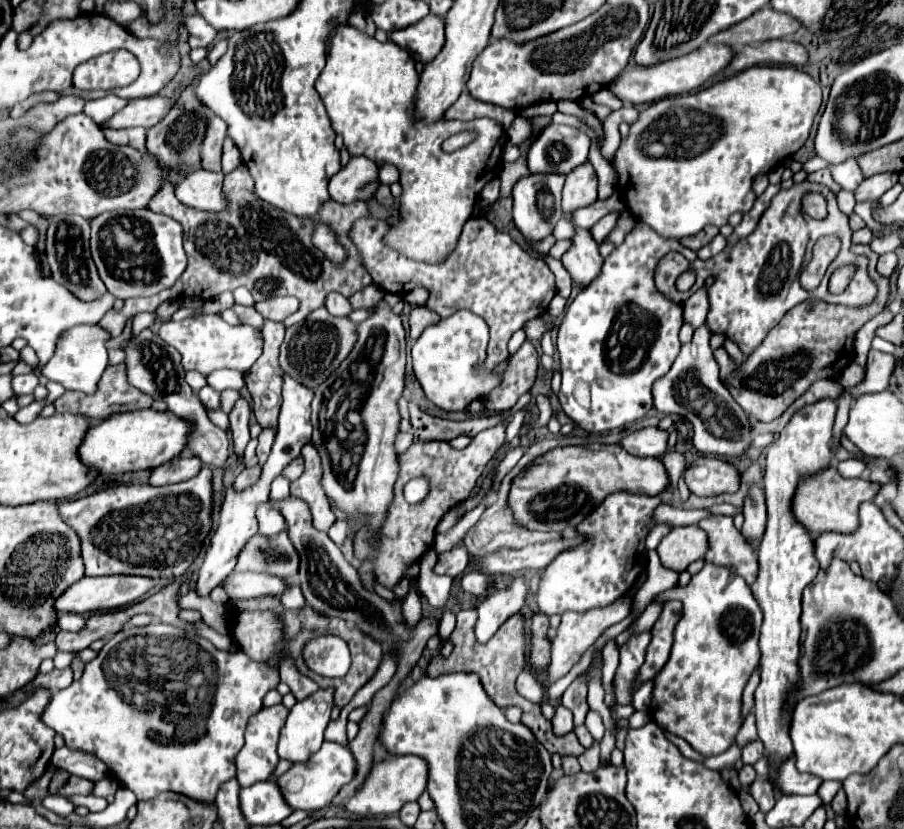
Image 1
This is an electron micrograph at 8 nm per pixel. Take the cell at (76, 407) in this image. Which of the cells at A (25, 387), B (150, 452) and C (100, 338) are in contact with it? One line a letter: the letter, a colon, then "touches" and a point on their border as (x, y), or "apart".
A: apart
B: touches (121, 412)
C: touches (95, 390)

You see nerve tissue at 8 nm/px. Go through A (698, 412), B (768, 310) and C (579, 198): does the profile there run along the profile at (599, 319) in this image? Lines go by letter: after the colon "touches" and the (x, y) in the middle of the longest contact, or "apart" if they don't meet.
A: touches (663, 375)
B: touches (654, 279)
C: apart

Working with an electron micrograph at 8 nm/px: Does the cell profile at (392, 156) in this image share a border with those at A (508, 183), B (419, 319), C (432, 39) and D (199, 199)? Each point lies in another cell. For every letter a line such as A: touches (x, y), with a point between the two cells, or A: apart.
A: touches (500, 169)
B: apart
C: touches (403, 49)
D: apart

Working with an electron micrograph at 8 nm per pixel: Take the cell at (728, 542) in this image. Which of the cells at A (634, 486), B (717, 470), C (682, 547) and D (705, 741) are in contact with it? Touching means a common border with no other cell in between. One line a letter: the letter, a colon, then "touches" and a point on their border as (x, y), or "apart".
A: apart
B: apart
C: touches (707, 538)
D: touches (732, 570)

